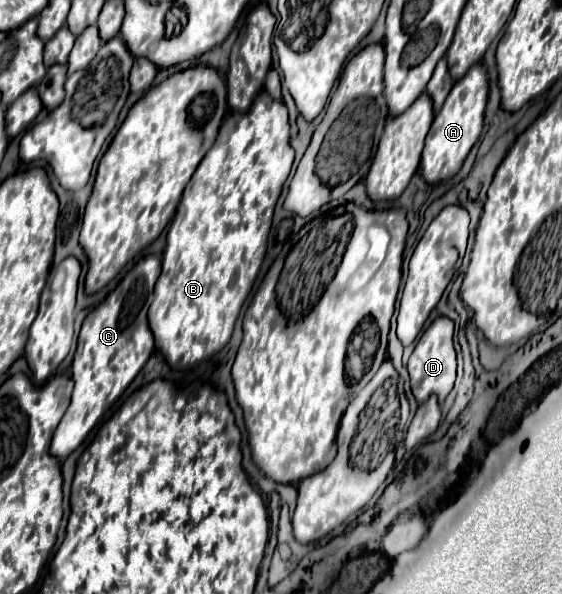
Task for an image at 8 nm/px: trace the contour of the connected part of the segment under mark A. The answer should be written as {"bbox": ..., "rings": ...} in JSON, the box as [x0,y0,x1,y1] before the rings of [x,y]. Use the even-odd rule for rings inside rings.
{"bbox":[421,63,489,183],"rings":[[[475,63],[465,73],[465,77],[461,77],[453,85],[441,111],[435,115],[435,121],[425,139],[425,149],[421,157],[421,175],[427,183],[445,181],[453,177],[463,165],[467,153],[471,151],[471,147],[475,145],[475,141],[483,131],[483,111],[487,104],[487,91],[489,91],[489,79],[481,63]]]}

